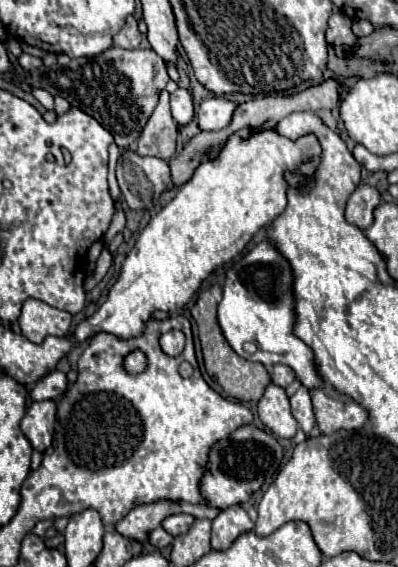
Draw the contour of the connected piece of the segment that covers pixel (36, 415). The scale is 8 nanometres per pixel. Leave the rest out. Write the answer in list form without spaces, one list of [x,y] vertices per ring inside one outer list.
[[[52,400],[32,402],[26,410],[20,428],[22,434],[28,438],[32,448],[44,452],[52,444],[54,434],[54,420],[56,420],[56,404]]]

